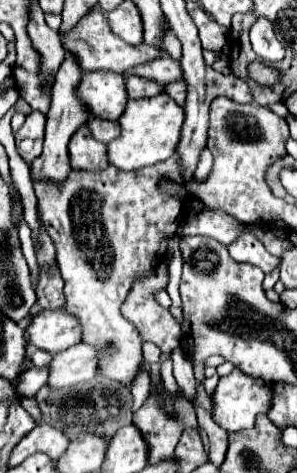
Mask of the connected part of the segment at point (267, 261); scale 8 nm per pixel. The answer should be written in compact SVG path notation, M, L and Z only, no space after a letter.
M243 233L233 245L229 245L229 255L239 263L251 263L263 269L263 273L271 273L279 269L281 259L273 257L265 251L261 241L257 241L251 233Z

